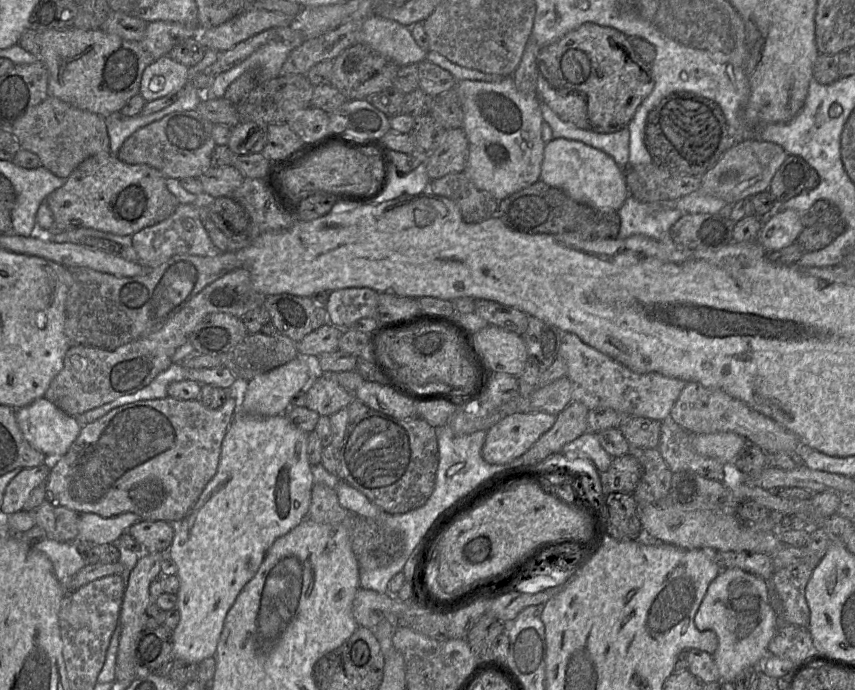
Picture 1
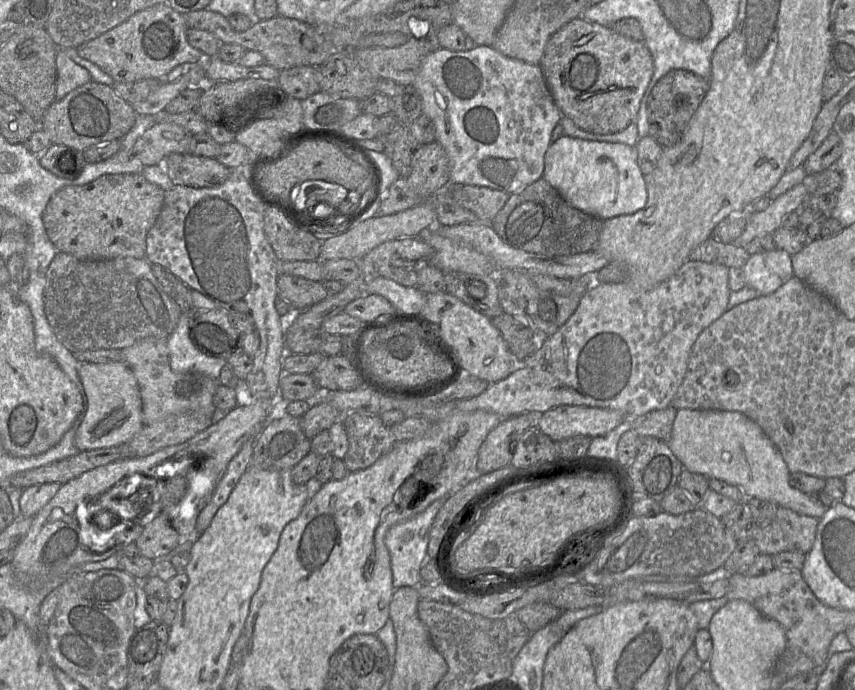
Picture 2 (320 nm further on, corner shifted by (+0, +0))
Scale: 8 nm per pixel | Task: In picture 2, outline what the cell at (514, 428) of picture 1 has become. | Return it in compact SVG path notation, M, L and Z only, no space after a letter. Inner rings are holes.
M562 405L537 416L535 424L552 441L575 436L604 436L625 420L616 410Z

